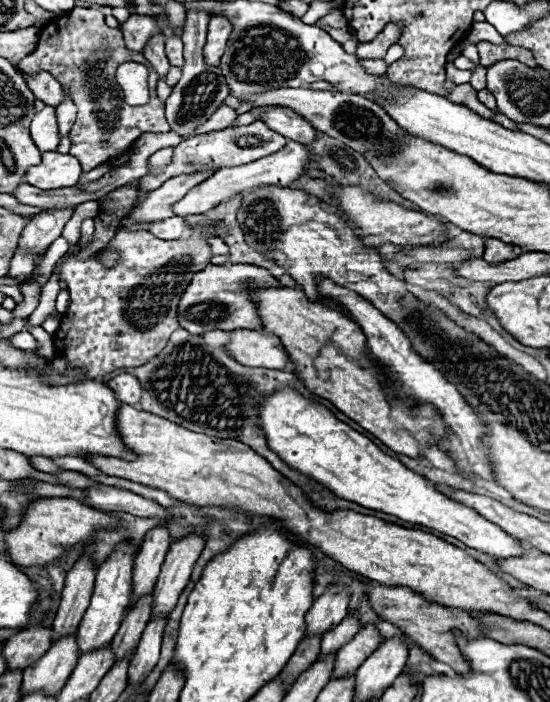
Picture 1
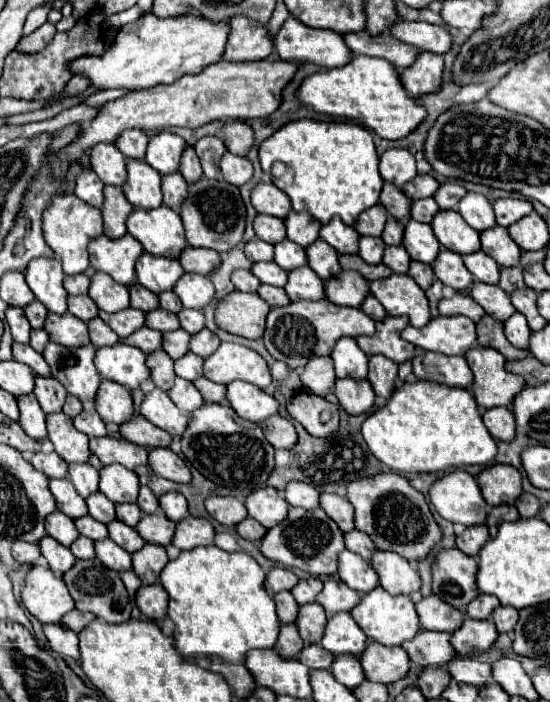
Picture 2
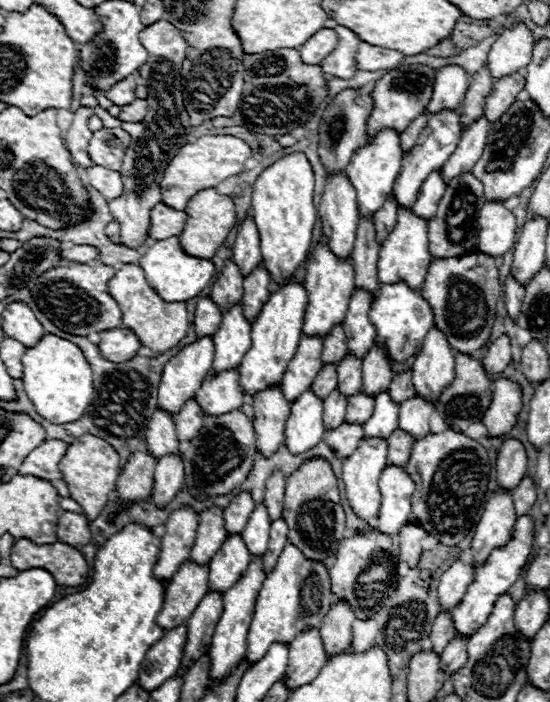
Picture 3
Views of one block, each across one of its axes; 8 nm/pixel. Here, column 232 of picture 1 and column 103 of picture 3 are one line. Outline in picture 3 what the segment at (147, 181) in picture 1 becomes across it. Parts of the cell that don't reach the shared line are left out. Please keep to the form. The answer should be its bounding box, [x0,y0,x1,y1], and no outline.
[88,128,130,170]

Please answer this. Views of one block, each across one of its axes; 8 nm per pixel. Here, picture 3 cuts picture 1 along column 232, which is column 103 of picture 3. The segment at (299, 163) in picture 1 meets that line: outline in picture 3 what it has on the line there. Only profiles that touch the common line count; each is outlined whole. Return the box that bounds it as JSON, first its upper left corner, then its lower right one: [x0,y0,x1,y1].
[86,166,122,200]

